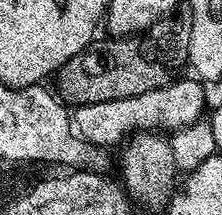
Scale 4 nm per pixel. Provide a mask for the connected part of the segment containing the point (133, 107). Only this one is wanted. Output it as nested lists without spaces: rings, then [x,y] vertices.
[[[194,77],[191,78],[183,78],[180,82],[170,81],[166,86],[157,88],[153,92],[141,92],[141,96],[114,98],[97,104],[76,106],[73,110],[73,129],[85,140],[108,148],[114,147],[114,142],[122,143],[136,132],[143,132],[148,128],[162,128],[164,131],[169,130],[167,132],[185,129],[186,126],[204,117],[204,83]]]

